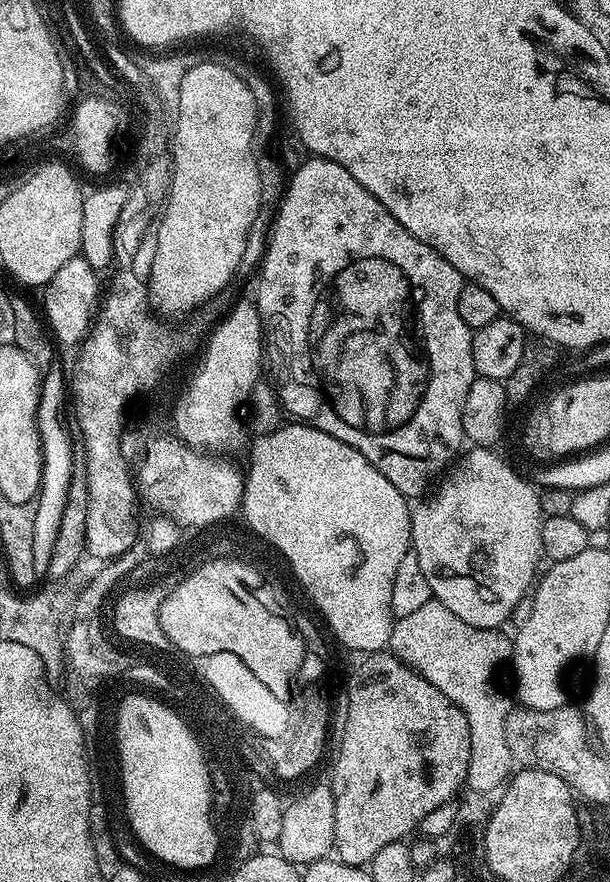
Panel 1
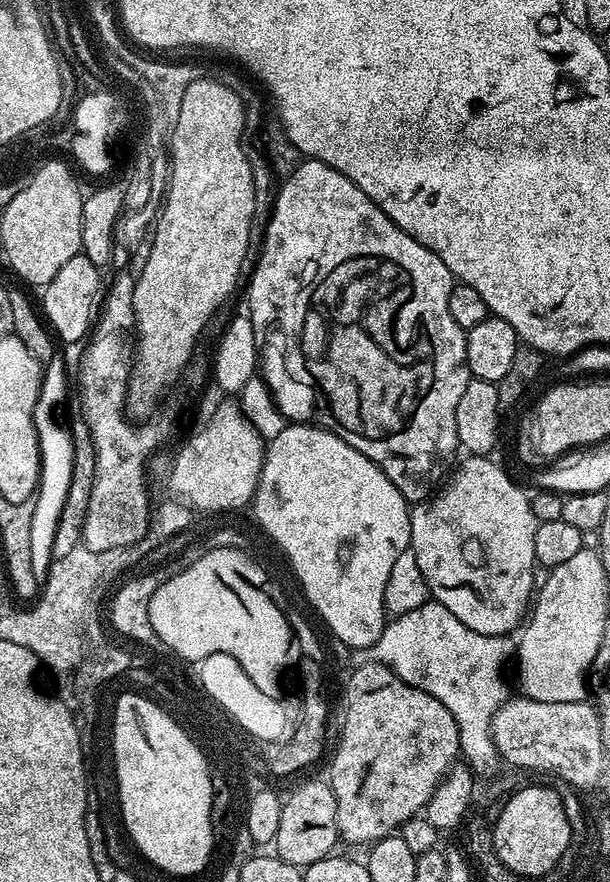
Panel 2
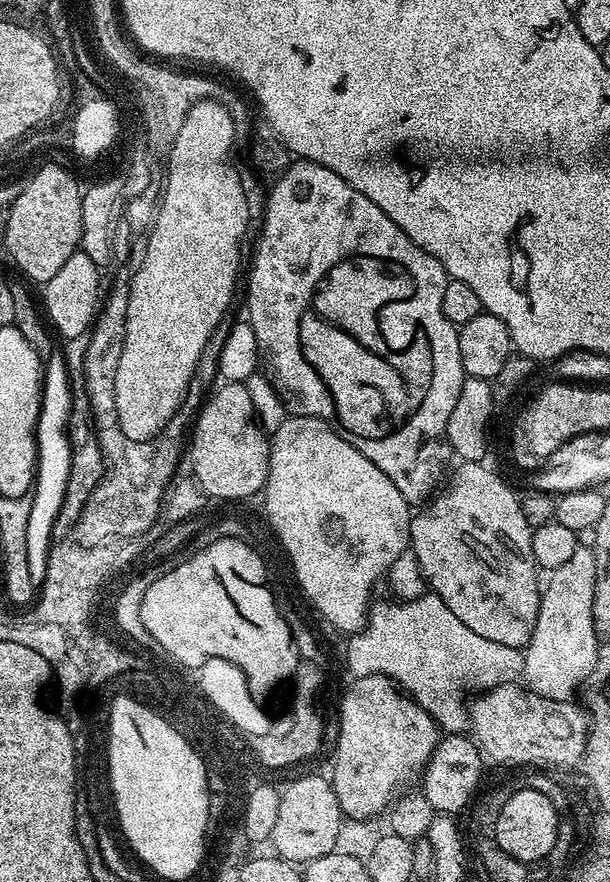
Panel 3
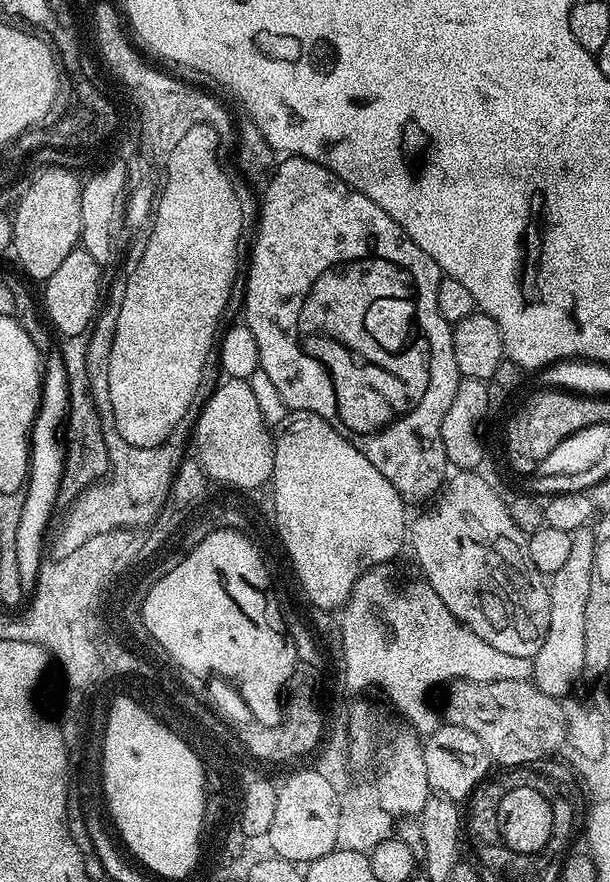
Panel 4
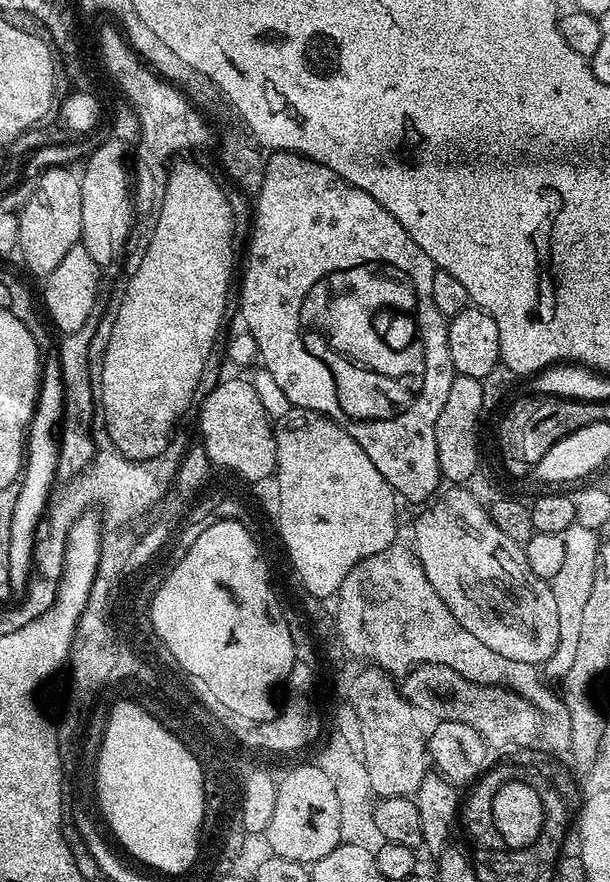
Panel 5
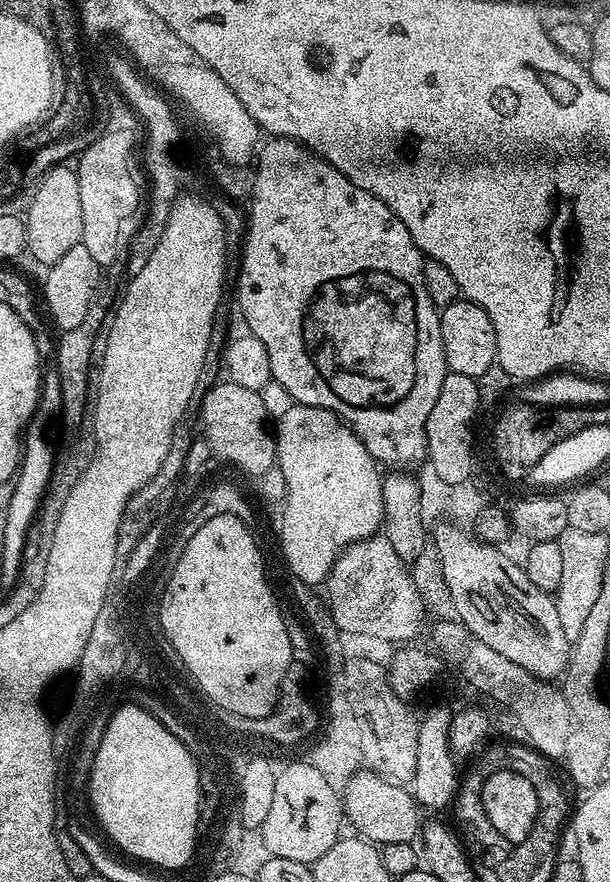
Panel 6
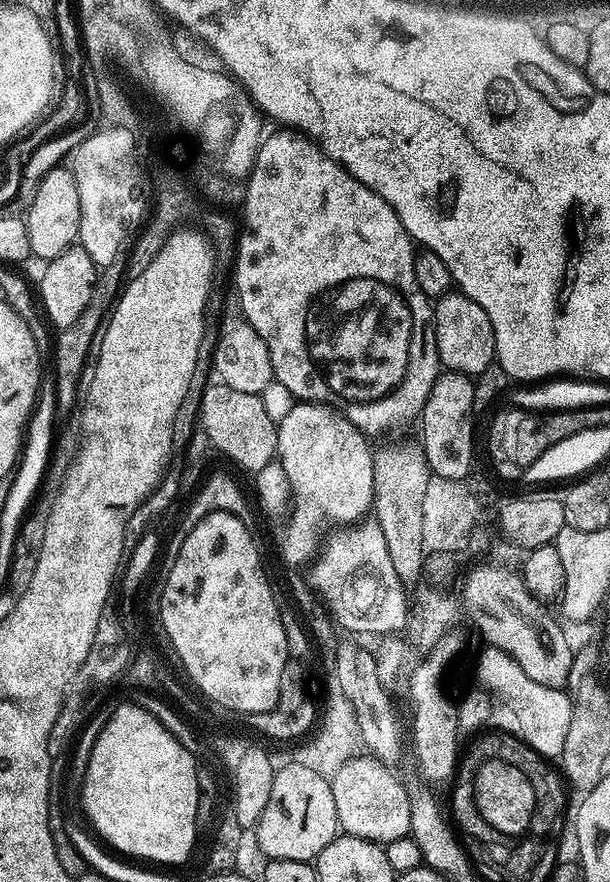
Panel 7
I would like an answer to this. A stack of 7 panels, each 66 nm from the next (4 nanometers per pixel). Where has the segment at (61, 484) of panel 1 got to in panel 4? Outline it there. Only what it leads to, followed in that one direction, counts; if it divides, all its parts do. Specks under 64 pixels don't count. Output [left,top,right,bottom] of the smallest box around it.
[15,350,69,594]

